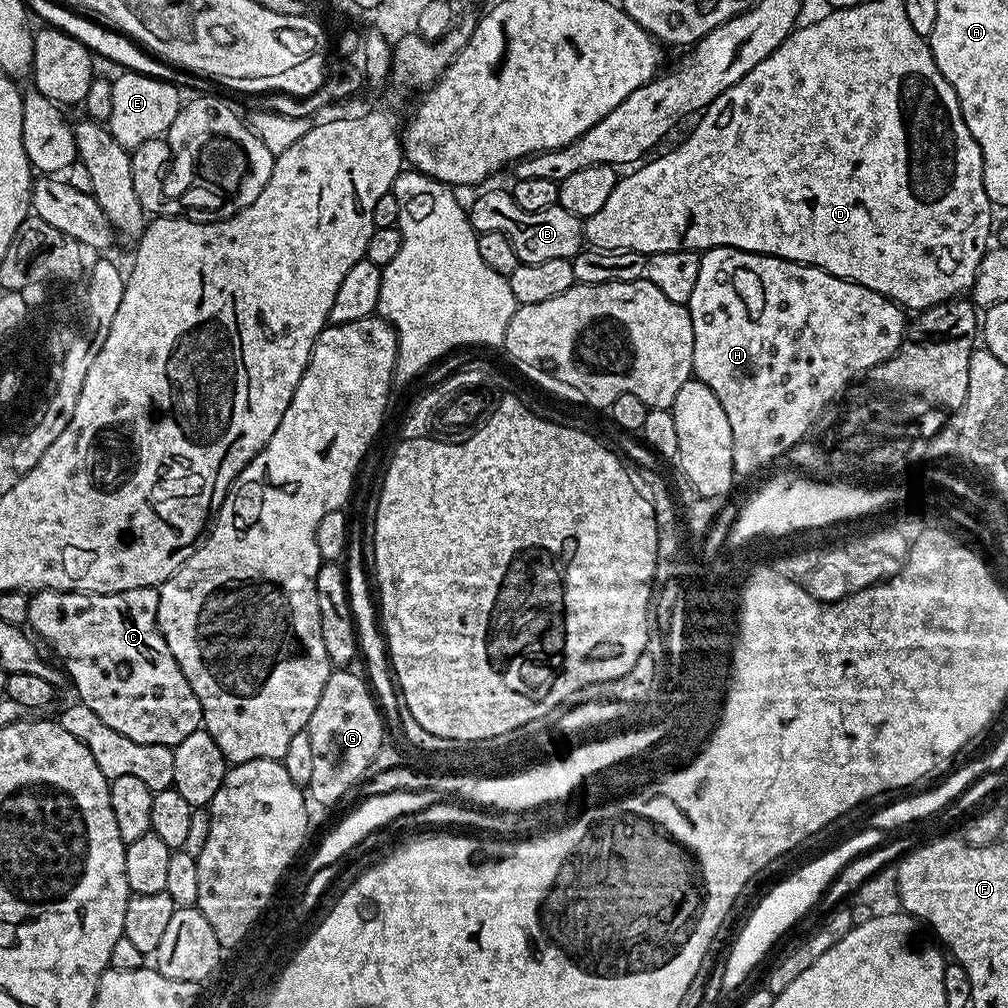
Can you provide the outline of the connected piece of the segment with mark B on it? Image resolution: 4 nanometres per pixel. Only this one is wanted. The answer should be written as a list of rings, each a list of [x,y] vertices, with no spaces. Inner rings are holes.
[[[496,188],[493,192],[484,192],[468,212],[468,220],[472,223],[472,229],[478,234],[498,230],[510,238],[514,245],[514,254],[522,264],[534,262],[546,262],[550,258],[562,258],[571,260],[585,247],[584,226],[581,217],[570,214],[570,210],[561,208],[547,208],[546,210],[522,210],[518,202],[514,202],[511,191]]]

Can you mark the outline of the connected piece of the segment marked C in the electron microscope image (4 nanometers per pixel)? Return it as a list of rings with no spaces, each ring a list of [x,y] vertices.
[[[43,588],[27,597],[26,624],[41,641],[44,639],[46,643],[52,644],[64,659],[67,679],[70,684],[72,680],[76,687],[80,695],[77,696],[79,703],[90,706],[90,710],[94,710],[94,714],[98,714],[98,718],[102,718],[110,730],[126,734],[126,738],[133,742],[161,744],[173,749],[178,742],[182,742],[182,738],[201,731],[204,715],[198,694],[190,690],[186,674],[178,666],[174,654],[170,654],[170,646],[160,632],[156,621],[159,597],[156,588],[122,590],[114,594],[59,592],[53,588]]]

